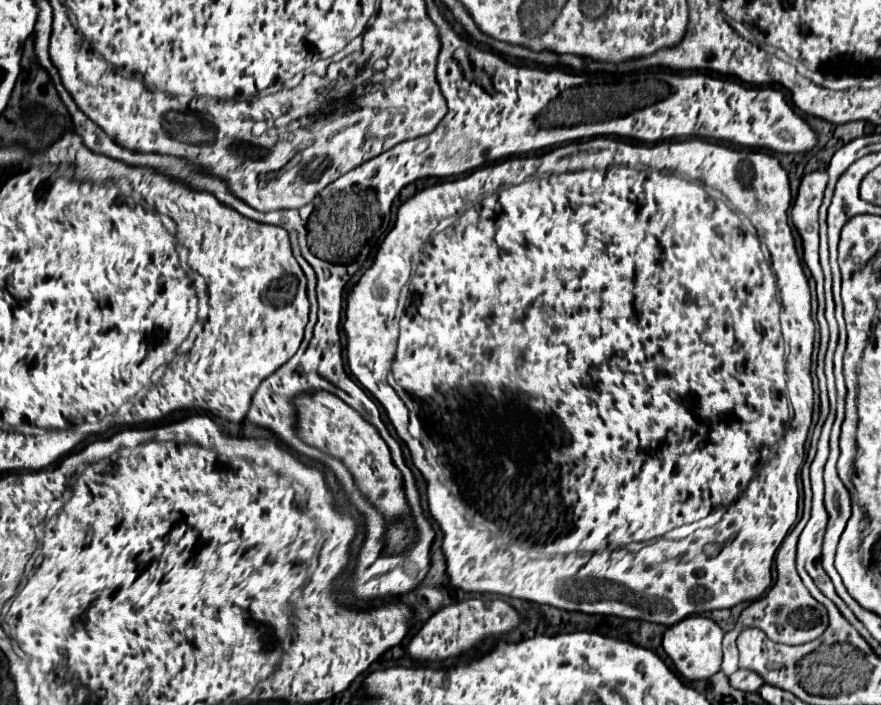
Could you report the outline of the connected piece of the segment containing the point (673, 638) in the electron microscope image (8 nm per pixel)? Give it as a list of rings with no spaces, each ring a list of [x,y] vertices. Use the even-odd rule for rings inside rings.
[[[692,615],[688,619],[682,619],[680,623],[672,625],[666,635],[664,635],[664,651],[668,657],[674,661],[676,669],[688,679],[688,681],[698,681],[698,679],[708,679],[714,673],[720,671],[722,663],[722,637],[724,631],[718,627],[708,617],[702,615]]]

